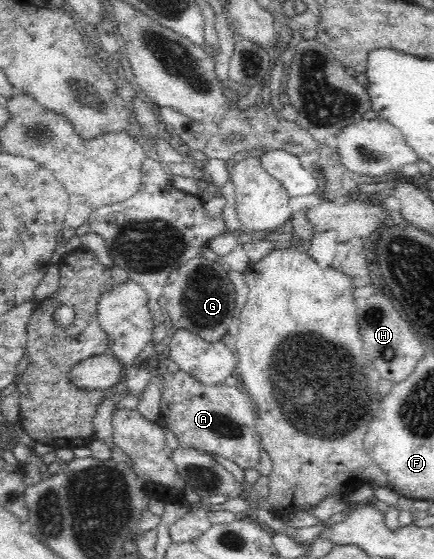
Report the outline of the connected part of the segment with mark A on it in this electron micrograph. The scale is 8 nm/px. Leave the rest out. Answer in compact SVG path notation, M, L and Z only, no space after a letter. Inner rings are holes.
M186 372L164 374L162 394L160 394L160 417L164 426L173 432L182 448L194 448L216 454L238 464L242 469L256 468L262 450L256 435L256 422L253 408L238 388L227 386L224 382L218 386L207 386Z

